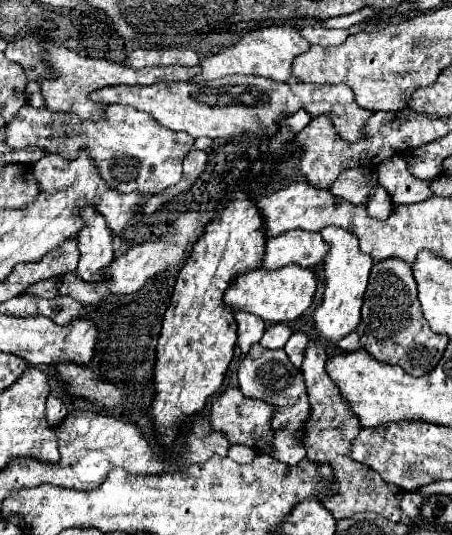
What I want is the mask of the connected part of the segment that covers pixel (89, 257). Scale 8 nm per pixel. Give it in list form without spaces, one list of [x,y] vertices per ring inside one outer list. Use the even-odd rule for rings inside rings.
[[[79,203],[83,207],[83,219],[87,219],[87,227],[79,231],[79,267],[77,275],[83,281],[101,281],[103,269],[109,267],[113,261],[113,247],[111,247],[111,231],[105,225],[103,215],[97,211],[91,211],[87,203]]]

